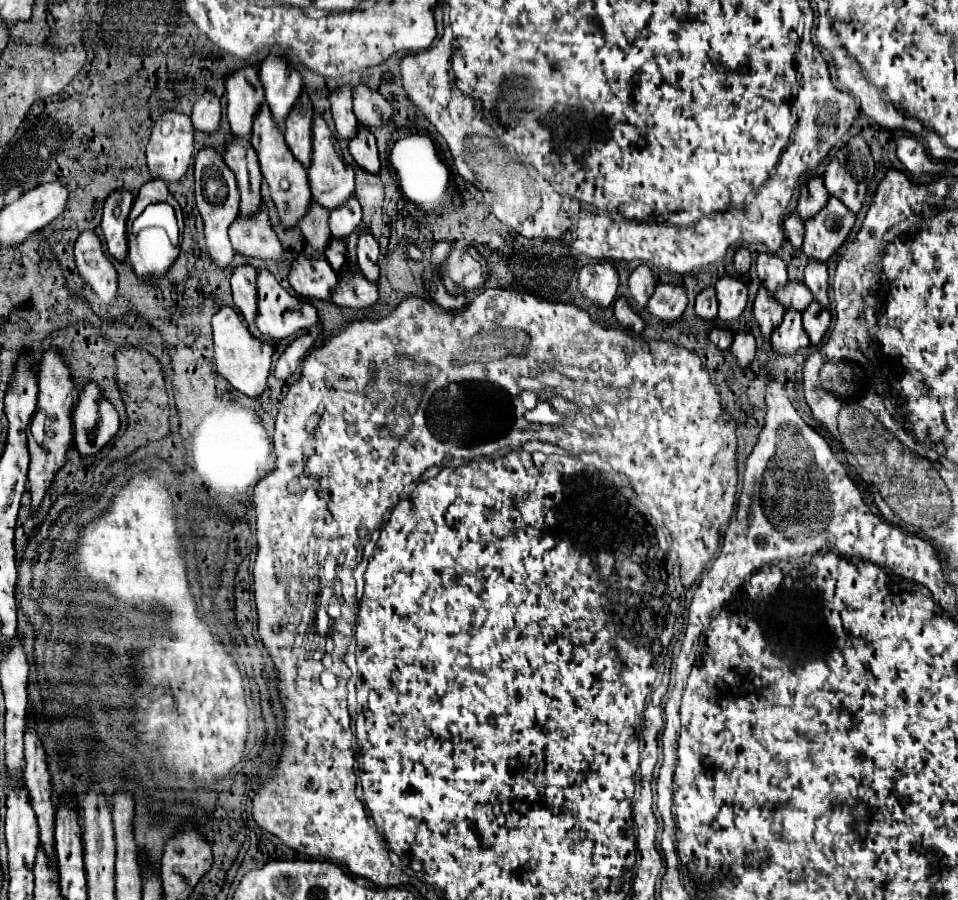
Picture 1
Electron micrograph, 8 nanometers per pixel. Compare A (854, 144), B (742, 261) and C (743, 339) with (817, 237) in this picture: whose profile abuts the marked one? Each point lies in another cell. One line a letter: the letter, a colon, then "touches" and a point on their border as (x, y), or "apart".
A: touches (842, 203)
B: apart
C: apart

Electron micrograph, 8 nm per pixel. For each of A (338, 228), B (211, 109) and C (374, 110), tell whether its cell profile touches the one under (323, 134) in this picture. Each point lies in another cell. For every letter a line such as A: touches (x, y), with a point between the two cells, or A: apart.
A: touches (343, 203)
B: apart
C: apart

